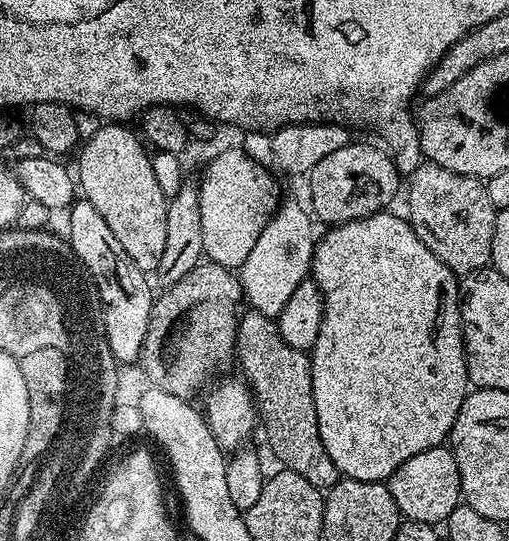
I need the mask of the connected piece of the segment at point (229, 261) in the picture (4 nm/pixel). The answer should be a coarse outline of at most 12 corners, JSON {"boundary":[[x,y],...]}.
{"boundary":[[237,146],[198,183],[205,258],[241,268],[280,206]]}

